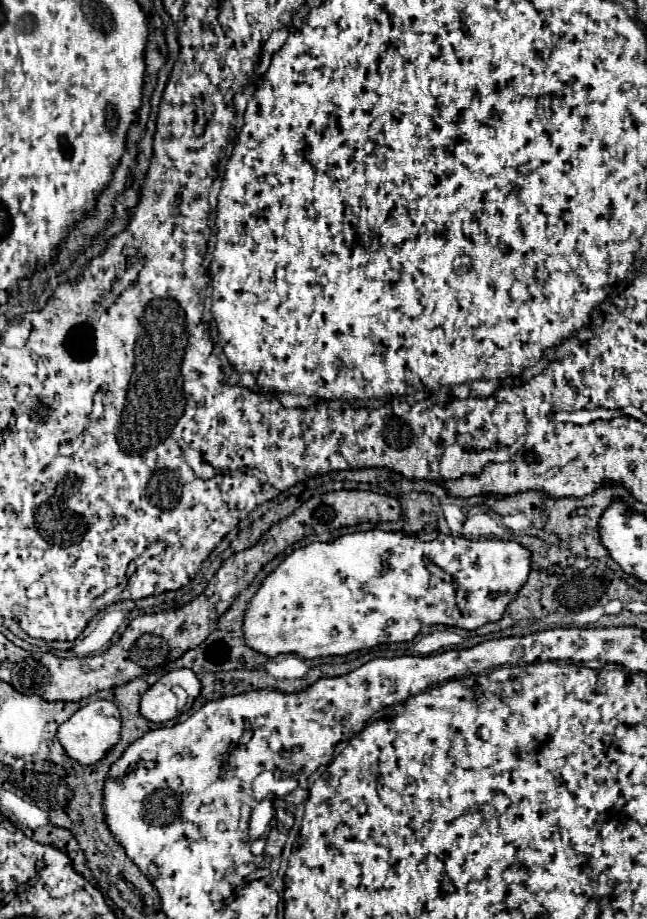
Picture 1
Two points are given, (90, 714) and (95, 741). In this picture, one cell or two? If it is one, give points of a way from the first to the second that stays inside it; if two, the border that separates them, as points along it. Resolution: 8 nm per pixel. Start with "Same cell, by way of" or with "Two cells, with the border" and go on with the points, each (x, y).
Same cell, by way of (86, 728)

